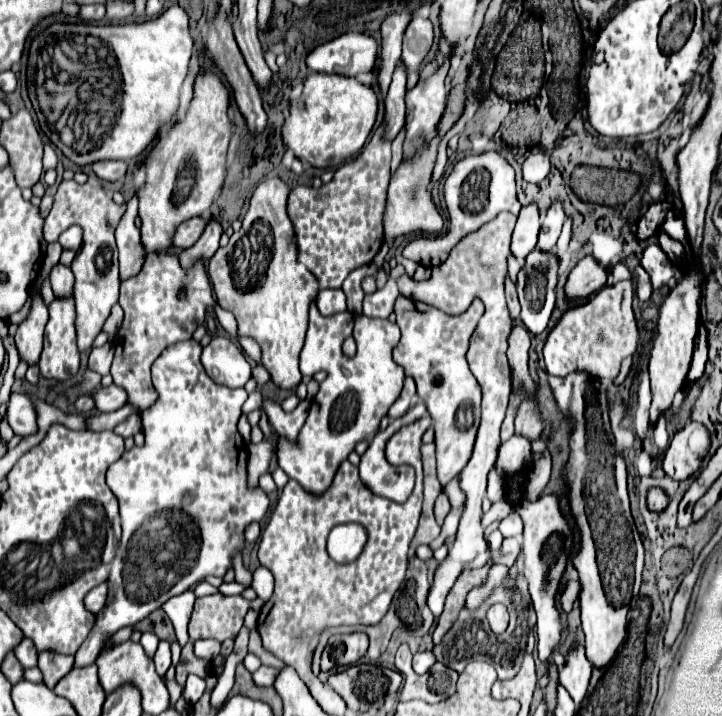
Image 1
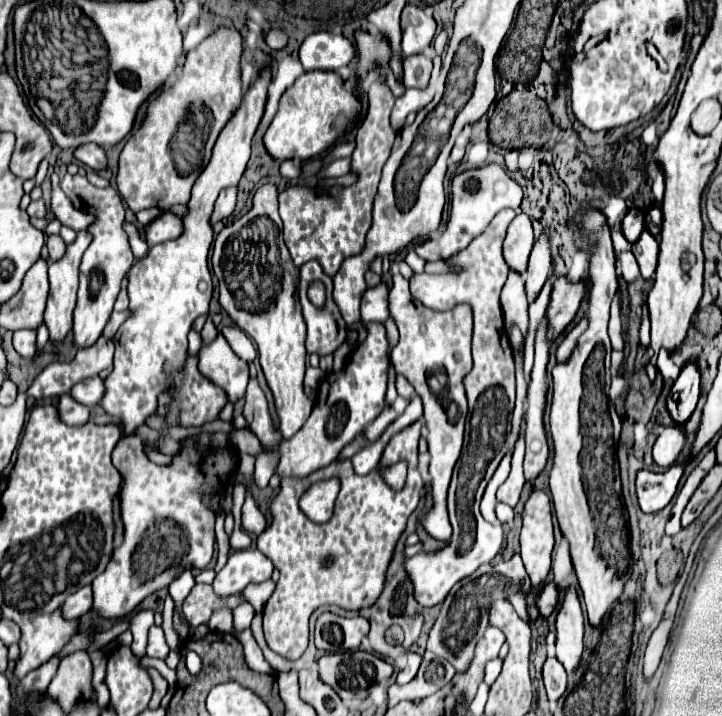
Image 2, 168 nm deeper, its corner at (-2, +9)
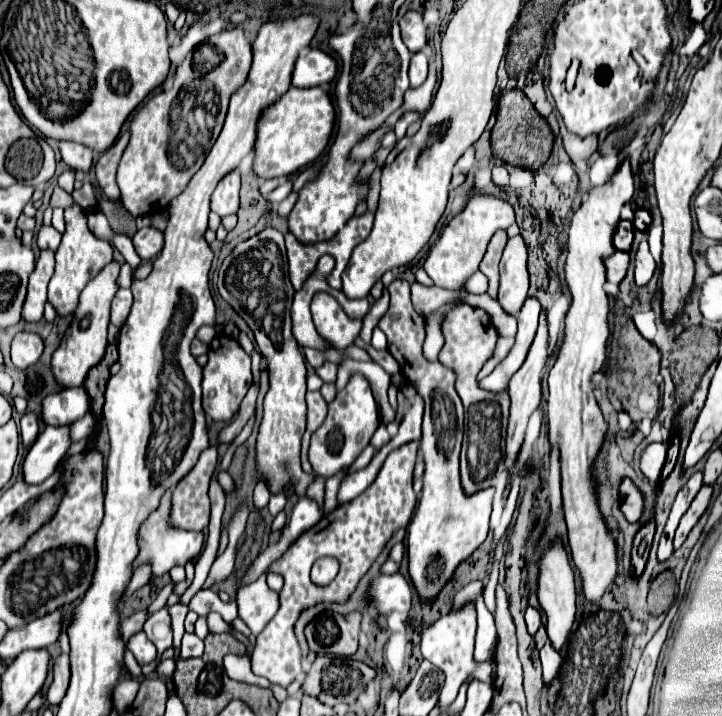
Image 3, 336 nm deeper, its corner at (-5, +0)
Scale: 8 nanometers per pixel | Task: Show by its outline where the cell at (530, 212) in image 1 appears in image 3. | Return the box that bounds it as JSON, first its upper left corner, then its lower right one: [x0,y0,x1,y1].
[497,236,529,314]

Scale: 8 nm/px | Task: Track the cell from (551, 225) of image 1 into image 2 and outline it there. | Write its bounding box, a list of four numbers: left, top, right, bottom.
[524,233,550,301]

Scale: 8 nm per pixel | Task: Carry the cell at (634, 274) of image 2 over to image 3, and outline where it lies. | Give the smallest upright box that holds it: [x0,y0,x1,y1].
[605,250,629,284]

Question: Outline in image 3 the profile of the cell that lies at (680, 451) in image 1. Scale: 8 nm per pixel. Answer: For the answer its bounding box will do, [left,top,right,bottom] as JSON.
[639,444,667,482]

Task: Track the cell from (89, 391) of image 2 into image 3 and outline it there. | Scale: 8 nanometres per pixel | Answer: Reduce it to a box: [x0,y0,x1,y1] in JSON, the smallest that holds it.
[41,388,89,426]

